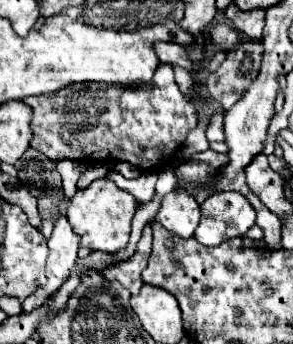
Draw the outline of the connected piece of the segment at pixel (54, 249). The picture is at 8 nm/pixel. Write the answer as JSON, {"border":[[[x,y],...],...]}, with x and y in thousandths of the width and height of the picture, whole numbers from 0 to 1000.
{"border":[[[201,631],[188,642],[181,683],[160,695],[167,712],[167,747],[160,747],[160,823],[119,846],[119,858],[99,858],[78,875],[78,904],[119,904],[147,887],[147,875],[188,852],[222,811],[235,805],[270,724],[270,683],[256,683],[242,648],[229,631]]]}

